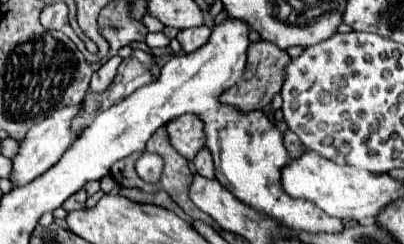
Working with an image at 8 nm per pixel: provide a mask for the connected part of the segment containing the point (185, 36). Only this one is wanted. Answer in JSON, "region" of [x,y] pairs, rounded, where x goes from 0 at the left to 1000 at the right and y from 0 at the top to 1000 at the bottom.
{"region":[[[500,107],[500,115],[455,115],[441,131],[436,164],[446,172],[455,213],[480,213],[490,205],[500,180],[510,180],[520,156],[520,115]]]}

